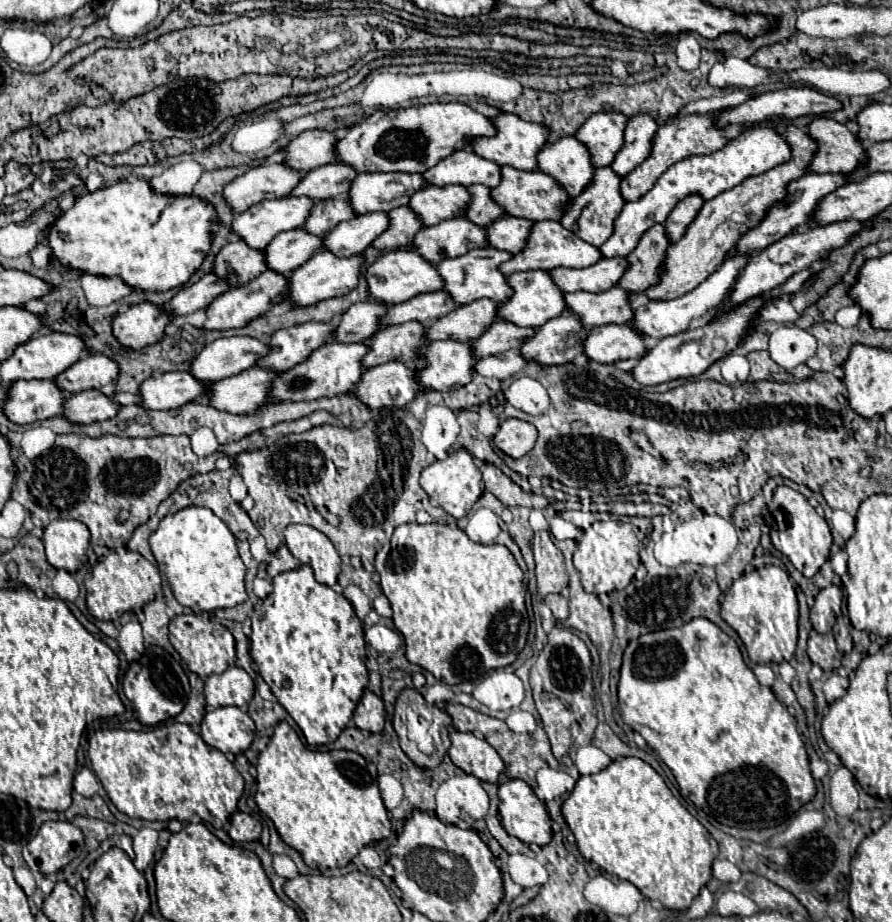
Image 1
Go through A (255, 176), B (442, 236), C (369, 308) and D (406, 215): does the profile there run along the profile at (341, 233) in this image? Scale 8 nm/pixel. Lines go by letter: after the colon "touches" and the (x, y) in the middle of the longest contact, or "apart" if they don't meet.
A: apart
B: apart
C: apart
D: touches (384, 230)

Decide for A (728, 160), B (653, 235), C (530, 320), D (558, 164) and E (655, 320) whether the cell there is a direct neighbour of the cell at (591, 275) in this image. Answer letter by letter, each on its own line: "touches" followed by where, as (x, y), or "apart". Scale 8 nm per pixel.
A: touches (614, 256)
B: touches (623, 271)
C: touches (555, 284)
D: apart
E: apart

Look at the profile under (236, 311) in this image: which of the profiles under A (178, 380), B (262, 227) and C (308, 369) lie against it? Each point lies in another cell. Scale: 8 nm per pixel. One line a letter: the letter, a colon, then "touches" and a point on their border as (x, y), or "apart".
A: apart
B: apart
C: apart

